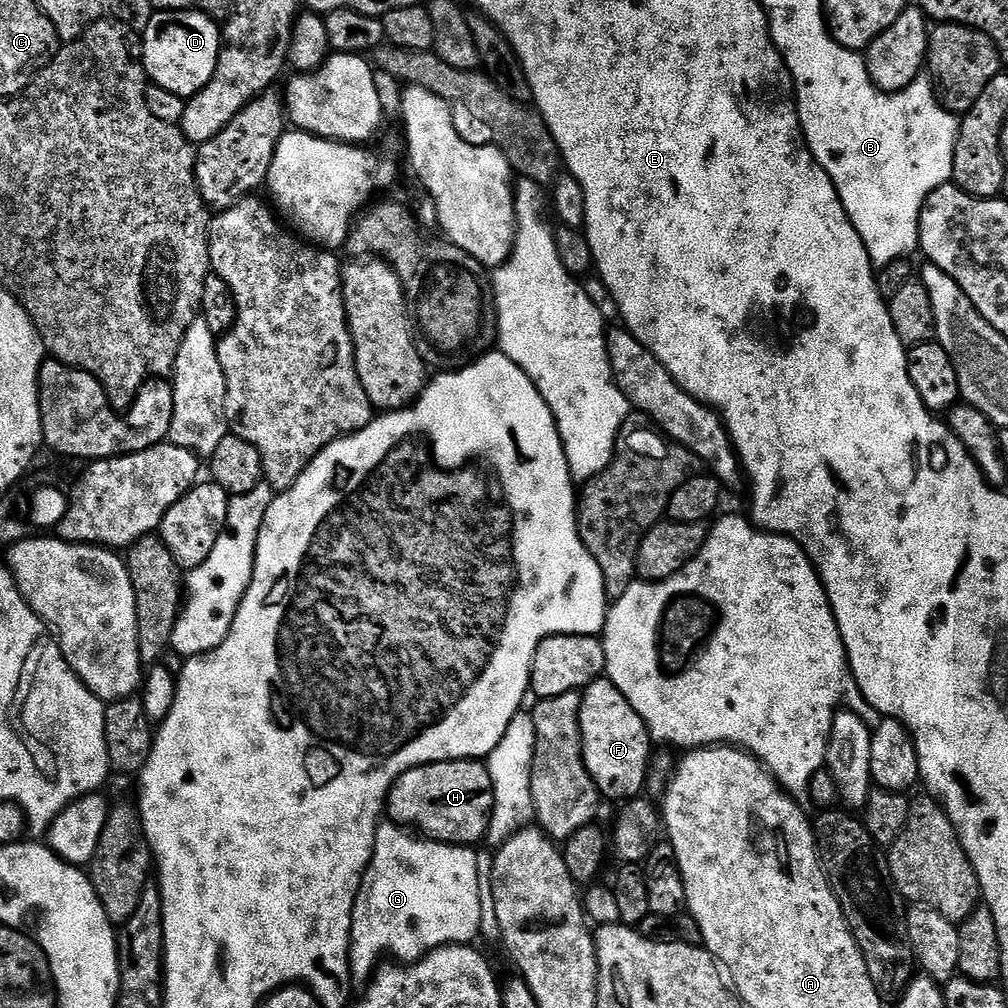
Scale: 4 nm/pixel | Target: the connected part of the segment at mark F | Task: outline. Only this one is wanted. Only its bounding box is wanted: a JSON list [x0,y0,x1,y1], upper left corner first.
[580,678,654,802]

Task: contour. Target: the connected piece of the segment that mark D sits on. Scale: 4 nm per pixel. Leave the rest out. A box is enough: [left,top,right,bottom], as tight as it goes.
[142,12,221,98]

